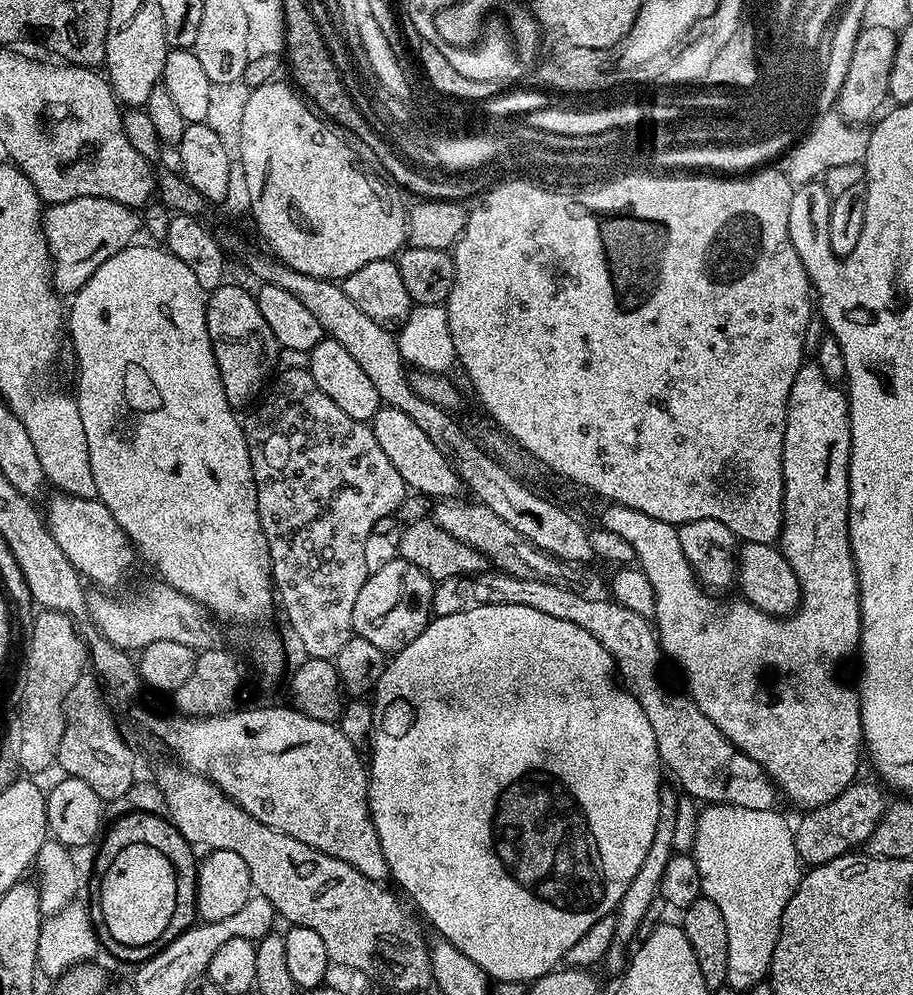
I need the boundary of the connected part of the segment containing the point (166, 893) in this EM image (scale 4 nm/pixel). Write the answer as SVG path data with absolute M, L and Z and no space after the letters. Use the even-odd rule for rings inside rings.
M126 846L126 850L118 854L99 879L102 913L114 940L126 946L144 948L159 942L174 911L175 868L169 859L153 846Z

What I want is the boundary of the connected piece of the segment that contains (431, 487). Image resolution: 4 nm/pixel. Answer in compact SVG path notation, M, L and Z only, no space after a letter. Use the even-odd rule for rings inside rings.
M381 406L374 414L370 427L374 438L378 438L378 446L382 446L386 458L394 462L398 474L402 474L405 485L413 493L429 498L456 498L461 495L462 483L454 466L444 457L442 450L426 438L423 430L407 414L402 414L402 410Z

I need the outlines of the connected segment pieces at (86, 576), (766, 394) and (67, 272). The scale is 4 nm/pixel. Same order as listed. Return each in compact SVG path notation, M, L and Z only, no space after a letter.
M67 494L49 495L46 523L54 542L62 546L62 554L70 558L70 562L85 581L99 586L104 590L116 590L120 583L128 576L132 563L138 560L138 553L128 541L128 536L114 522L114 514L106 510L101 500L87 500Z
M648 179L620 180L603 188L602 192L592 192L592 196L548 196L546 192L536 192L535 188L524 184L512 184L509 188L500 188L500 192L483 193L471 205L468 221L462 230L460 239L454 245L454 270L456 281L446 301L448 309L448 325L454 338L454 350L459 367L464 367L480 404L492 415L492 420L508 436L513 436L530 455L541 460L548 468L553 468L564 480L577 484L580 488L589 488L604 502L630 506L634 510L642 510L642 514L650 514L650 518L662 518L662 522L682 525L691 520L717 520L722 522L740 542L762 542L776 544L780 538L780 527L784 524L784 479L782 478L782 442L786 434L786 410L790 398L790 386L794 386L794 378L798 370L806 363L803 350L806 324L814 315L814 289L802 266L802 258L798 258L798 250L794 250L794 242L790 242L790 202L793 188L780 188L780 194L764 194L764 196L658 196L658 190L650 188Z
M83 196L74 198L65 204L49 204L43 209L44 237L48 243L48 252L52 256L52 283L61 294L74 294L114 254L129 247L137 239L136 231L142 228L142 216L135 208L127 208L124 204L114 202L110 198L94 198Z

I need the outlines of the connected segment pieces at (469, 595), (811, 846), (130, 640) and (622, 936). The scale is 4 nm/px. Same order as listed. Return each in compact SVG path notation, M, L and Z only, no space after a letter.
M485 570L473 576L455 576L439 581L432 593L432 610L436 616L446 614L462 614L462 610L478 610L478 606L530 606L530 610L542 610L542 614L550 614L550 618L562 618L562 622L574 622L574 626L582 626L612 655L612 659L622 677L622 684L640 703L646 718L650 722L650 730L654 730L654 742L658 746L661 765L672 771L675 783L685 788L696 800L704 800L705 805L733 804L746 810L773 810L777 807L778 789L769 778L764 768L754 758L750 758L742 750L728 741L726 734L698 710L698 706L687 695L675 692L664 677L666 657L660 649L660 638L656 634L653 621L642 614L634 614L634 610L626 610L626 606L616 603L611 598L593 602L590 598L581 598L574 590L566 590L562 586L554 586L545 580L529 578L527 575L511 576L505 572Z
M854 782L846 790L842 790L838 798L801 815L804 817L801 818L800 825L795 825L794 835L796 849L805 865L825 864L834 858L845 856L846 853L859 849L868 841L870 834L874 834L874 826L878 826L886 811L885 789L879 783L864 783L868 782Z
M155 582L148 592L136 592L115 600L115 595L104 590L88 592L88 616L96 623L99 635L105 636L115 648L129 654L139 653L140 649L150 646L150 642L182 642L197 650L213 647L216 640L217 617L203 608L194 598L174 590L169 584Z
M661 787L658 824L654 834L654 842L650 842L650 851L646 853L642 867L638 869L638 874L634 874L634 882L630 882L630 886L626 886L626 894L622 894L620 904L614 913L616 918L614 940L606 957L606 965L608 964L609 970L616 972L615 974L623 973L626 967L628 943L633 943L636 940L636 931L641 925L642 918L646 915L646 910L650 907L650 902L660 895L660 883L662 882L662 874L666 871L666 862L670 862L670 858L674 854L675 848L672 847L676 844L676 819L680 816L680 800L676 797L677 789L672 788Z

